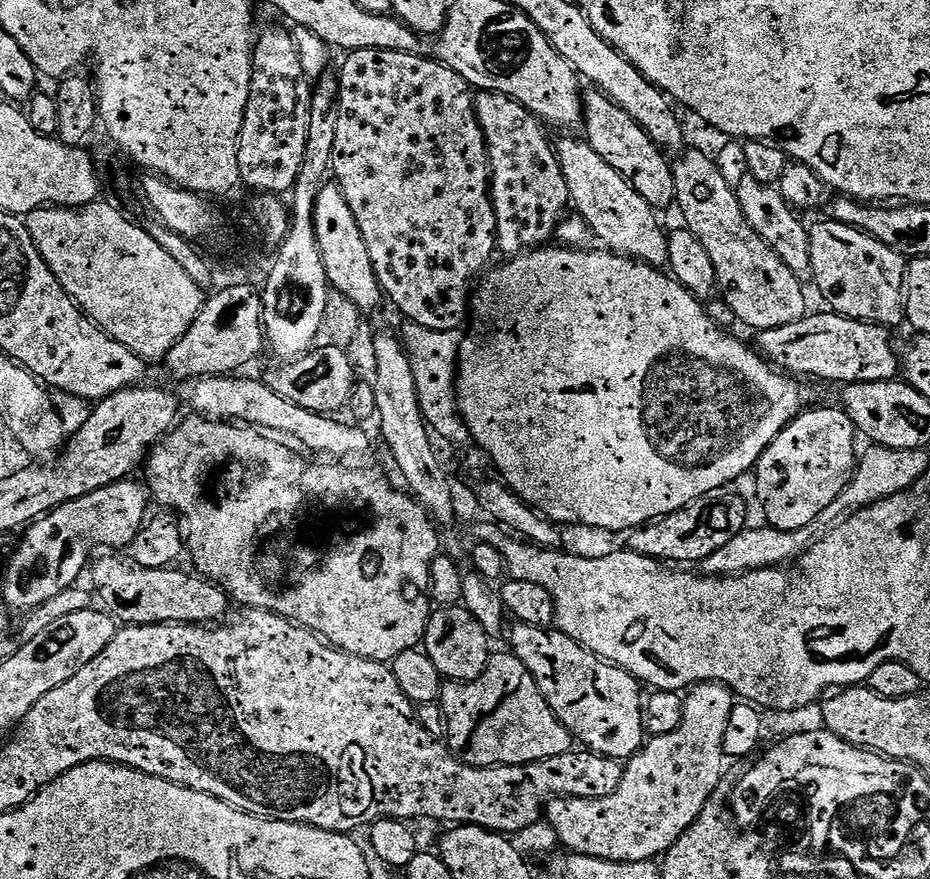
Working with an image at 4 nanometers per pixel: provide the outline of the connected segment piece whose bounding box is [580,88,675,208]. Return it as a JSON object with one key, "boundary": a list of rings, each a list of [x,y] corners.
{"boundary":[[[595,88],[586,89],[580,98],[580,114],[586,134],[585,141],[603,162],[622,175],[631,188],[654,208],[670,204],[675,197],[669,163],[662,160],[663,153],[651,137],[609,97]]]}

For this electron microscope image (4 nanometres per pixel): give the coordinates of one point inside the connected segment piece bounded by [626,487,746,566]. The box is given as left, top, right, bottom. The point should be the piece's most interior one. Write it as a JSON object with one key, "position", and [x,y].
{"position":[687,536]}

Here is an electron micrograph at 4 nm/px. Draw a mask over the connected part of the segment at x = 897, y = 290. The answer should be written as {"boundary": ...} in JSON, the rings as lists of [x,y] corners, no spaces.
{"boundary":[[[831,218],[809,227],[807,233],[810,280],[816,283],[831,311],[851,320],[865,320],[868,324],[881,326],[893,326],[902,320],[905,257],[864,232]]]}

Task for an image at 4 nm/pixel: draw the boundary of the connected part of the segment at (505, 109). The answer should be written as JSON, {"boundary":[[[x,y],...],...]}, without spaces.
{"boundary":[[[480,92],[474,98],[474,111],[484,136],[497,247],[506,256],[519,255],[543,245],[555,233],[553,215],[569,203],[565,178],[559,167],[544,155],[550,148],[528,122],[530,114],[517,100],[496,92]]]}

